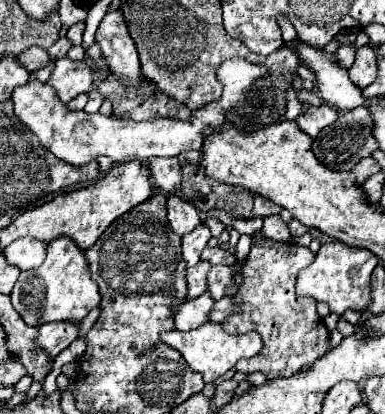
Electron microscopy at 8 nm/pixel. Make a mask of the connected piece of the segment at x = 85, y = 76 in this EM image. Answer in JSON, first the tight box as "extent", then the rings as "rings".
{"extent":[47,57,97,103],"rings":[[[67,57],[55,61],[55,71],[47,81],[63,103],[69,103],[79,93],[89,93],[97,85],[95,69],[87,61],[71,61]]]}

